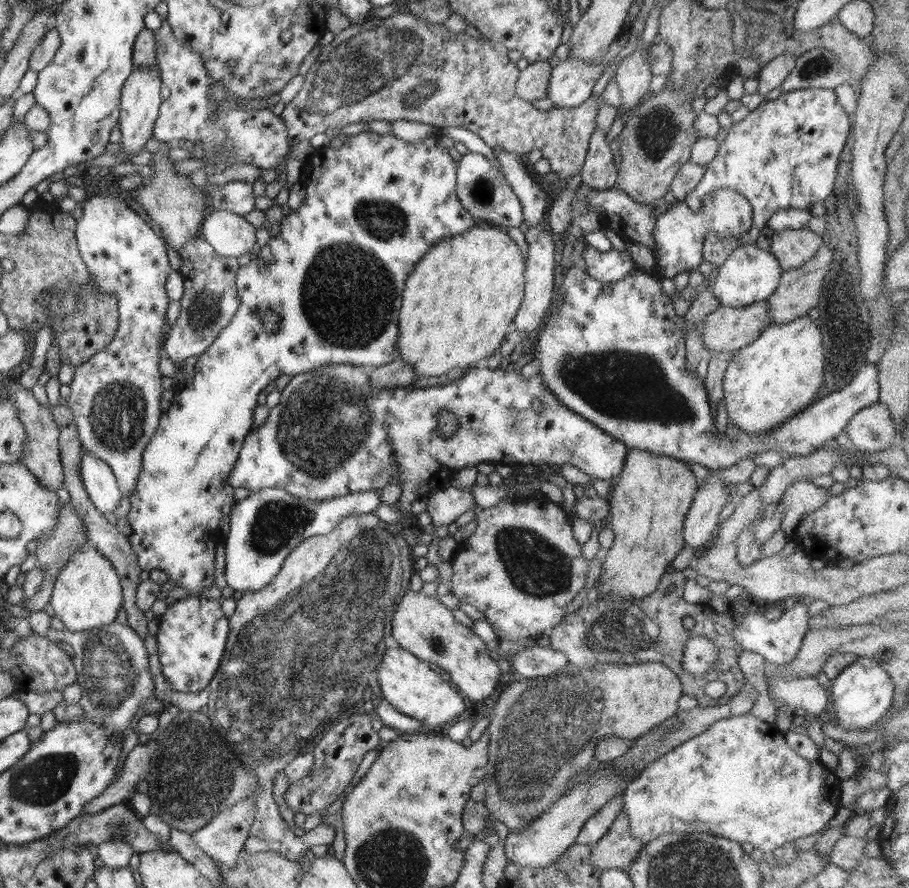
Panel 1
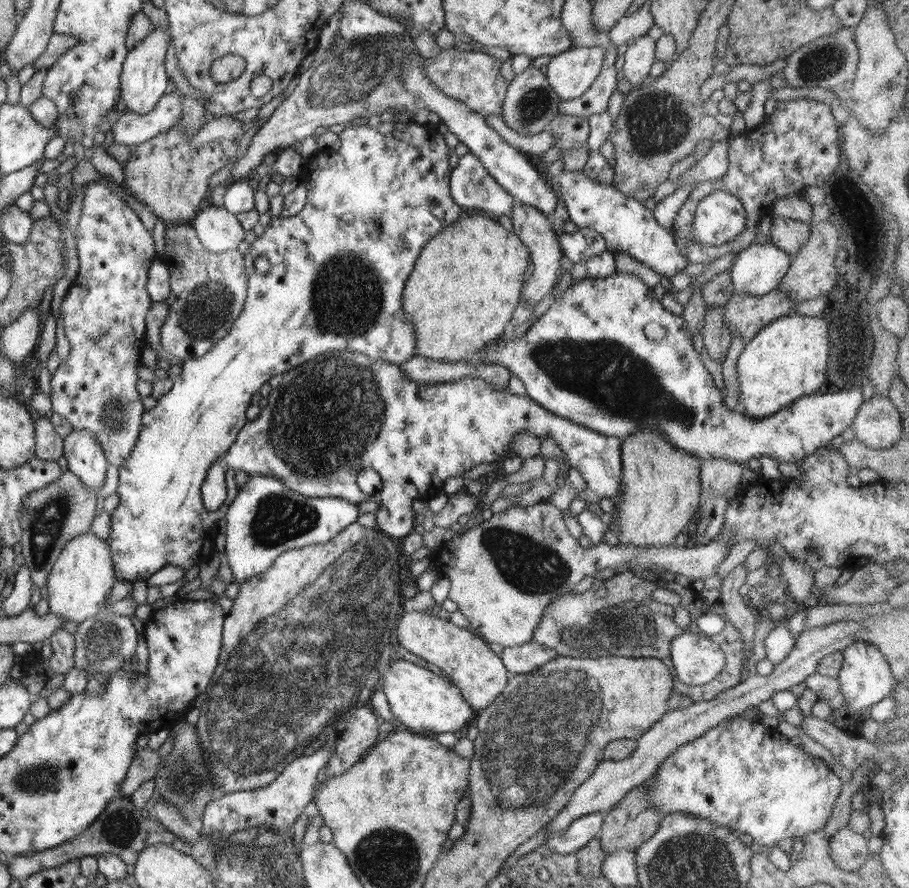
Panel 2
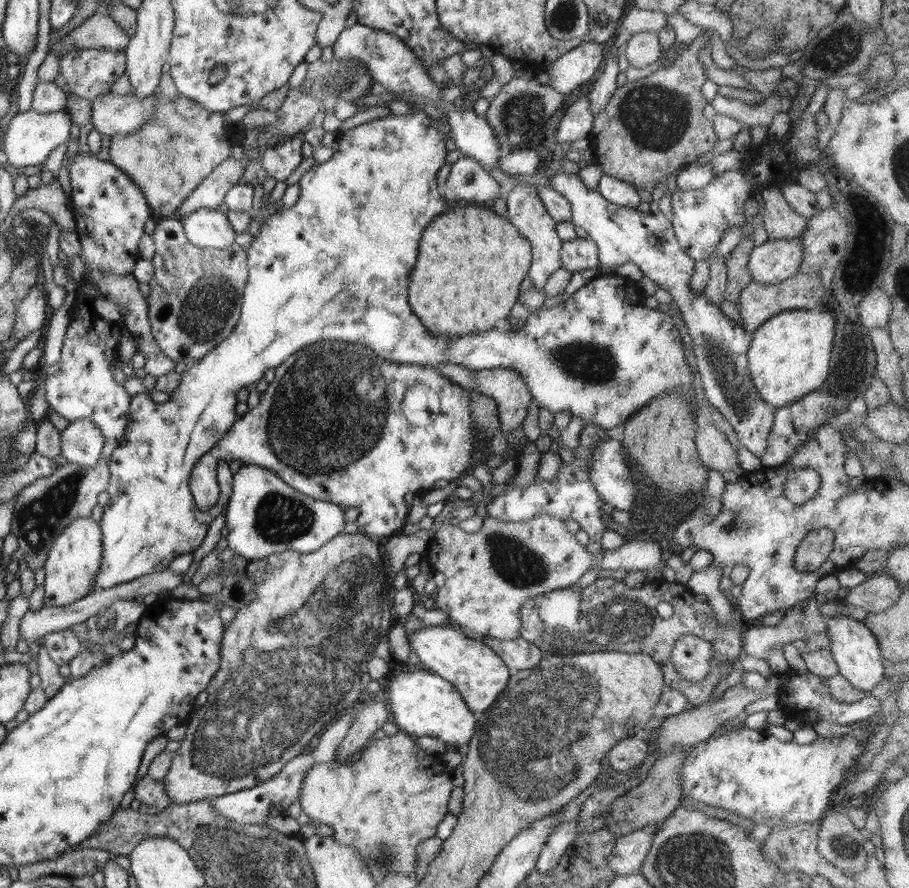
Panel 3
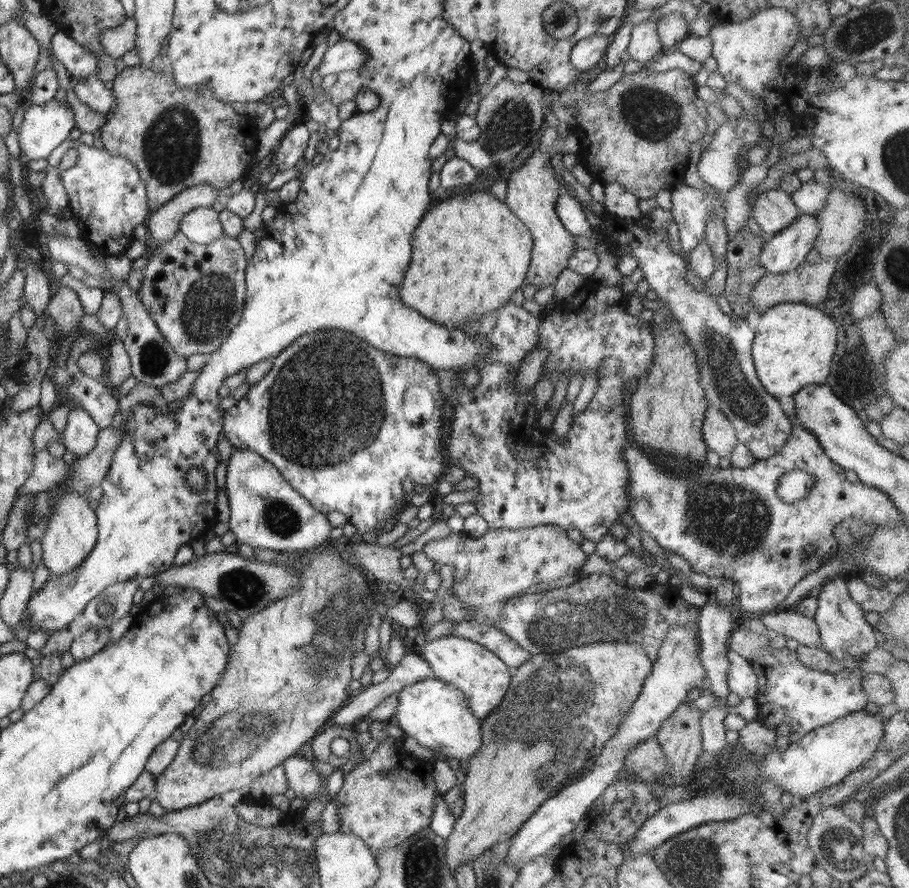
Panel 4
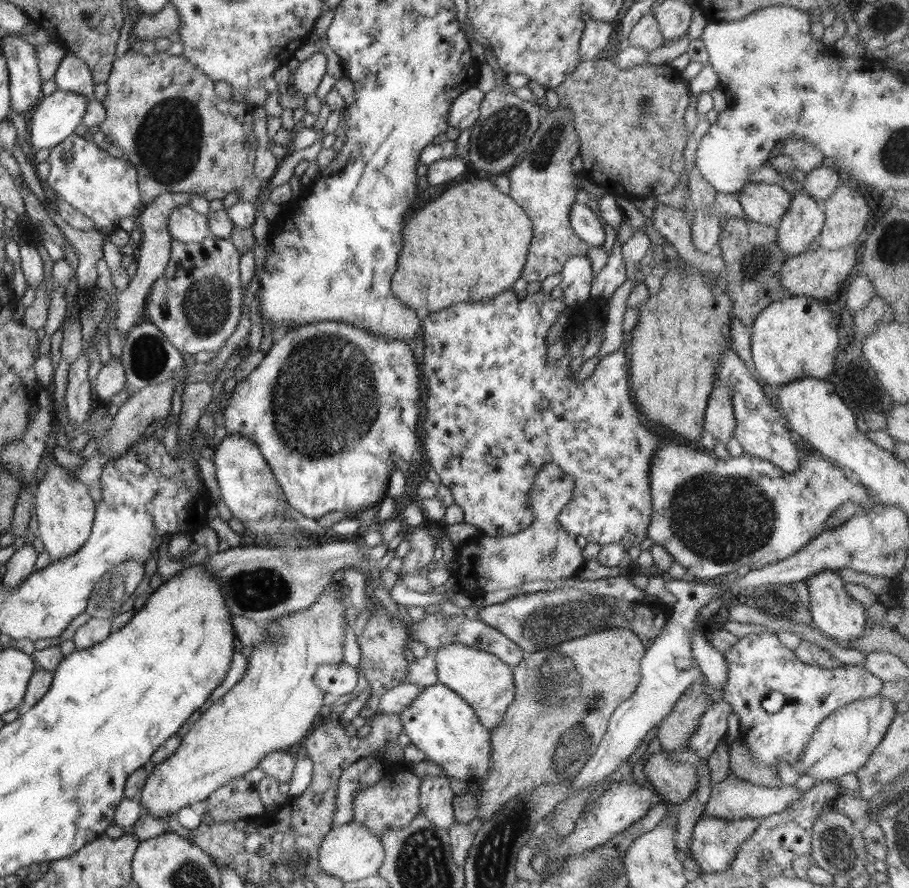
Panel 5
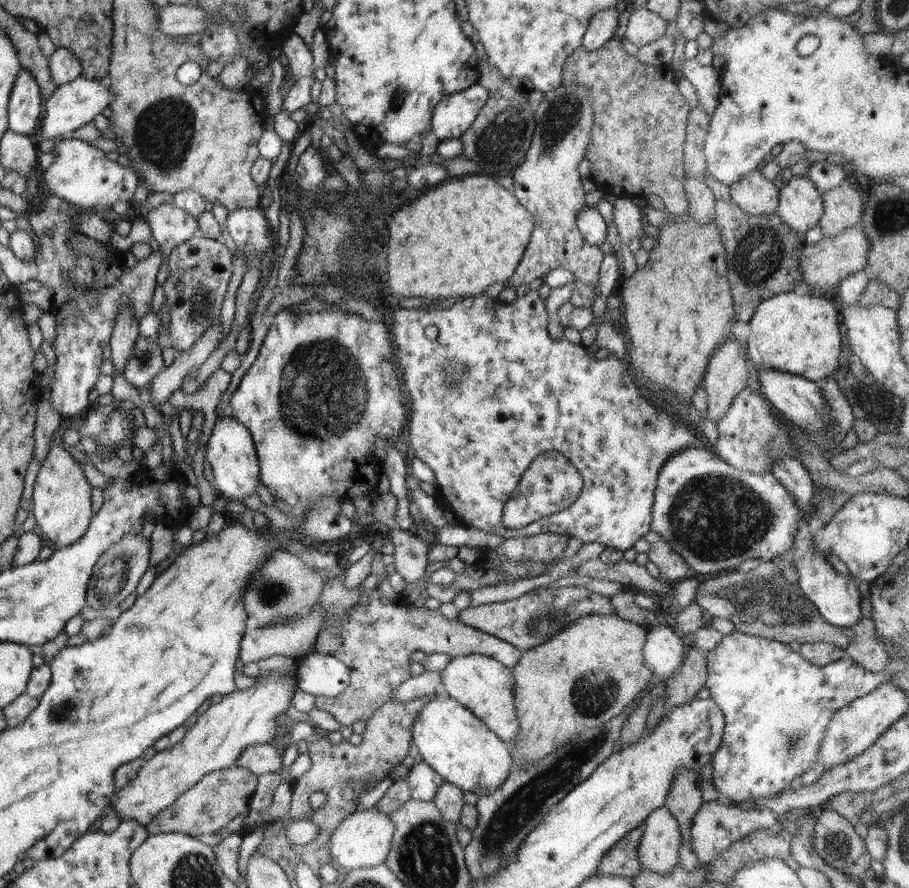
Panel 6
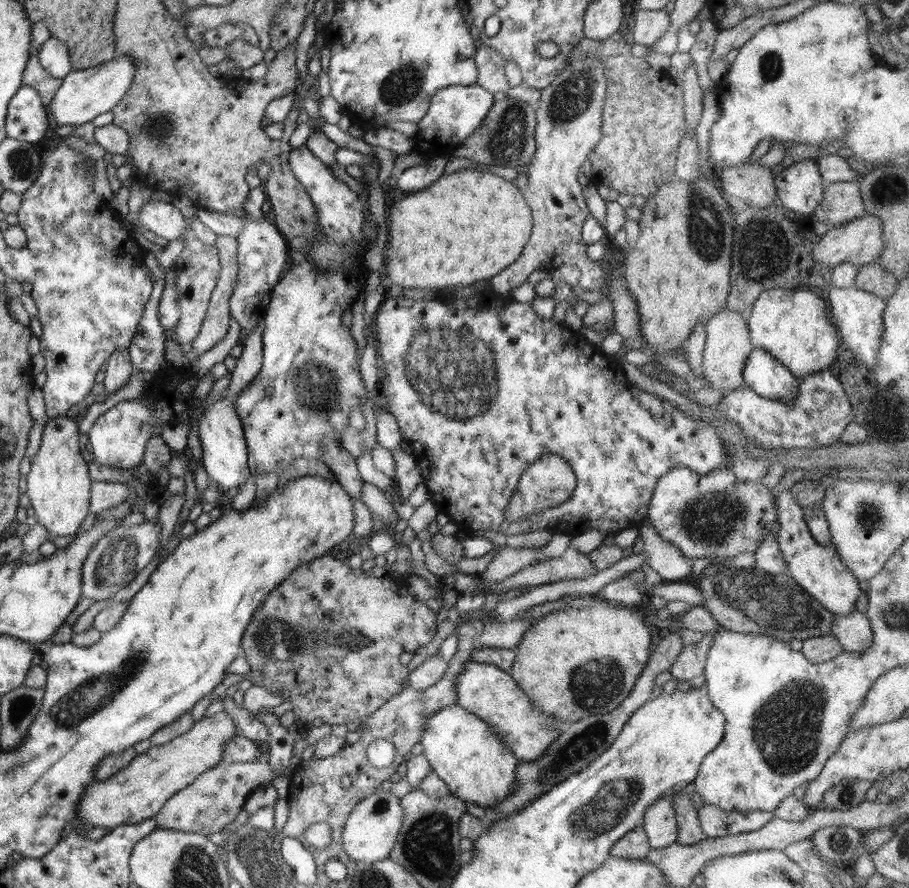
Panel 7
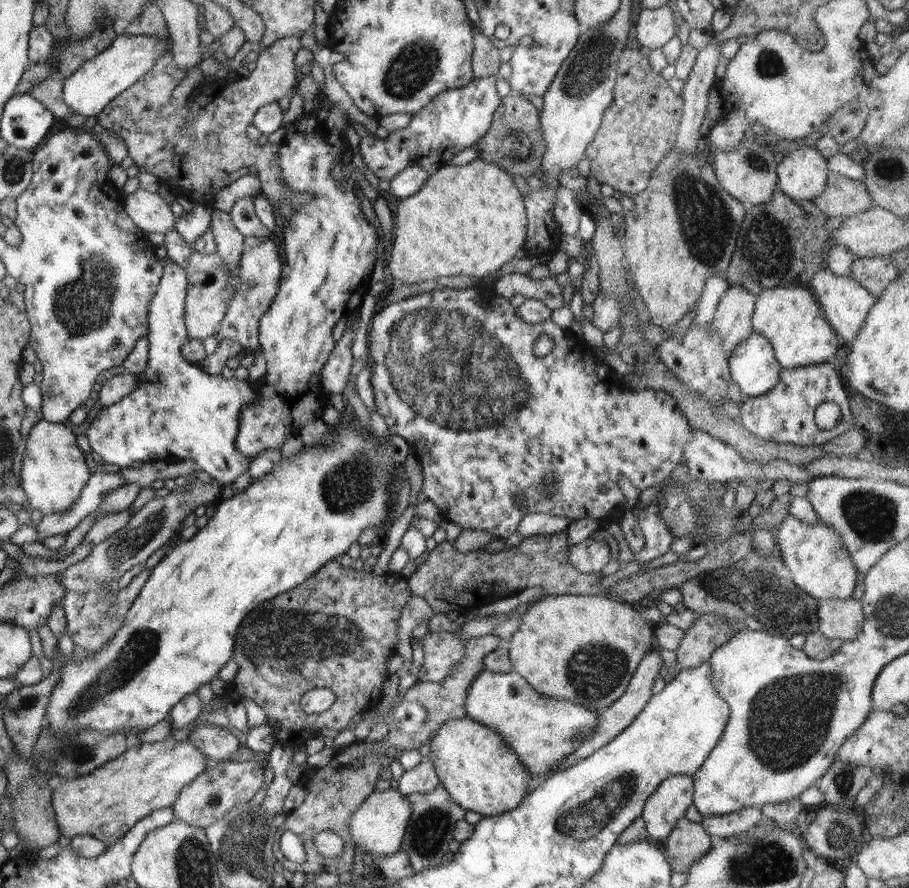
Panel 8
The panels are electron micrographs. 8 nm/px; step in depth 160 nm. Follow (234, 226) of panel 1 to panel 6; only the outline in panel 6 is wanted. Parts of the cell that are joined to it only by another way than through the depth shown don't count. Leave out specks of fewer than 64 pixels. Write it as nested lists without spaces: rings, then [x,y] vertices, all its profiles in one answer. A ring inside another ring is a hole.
[[[173,203],[161,204],[158,208],[146,212],[146,220],[151,233],[164,253],[164,262],[156,275],[156,284],[162,286],[170,274],[170,251],[200,234],[197,218],[176,207]]]

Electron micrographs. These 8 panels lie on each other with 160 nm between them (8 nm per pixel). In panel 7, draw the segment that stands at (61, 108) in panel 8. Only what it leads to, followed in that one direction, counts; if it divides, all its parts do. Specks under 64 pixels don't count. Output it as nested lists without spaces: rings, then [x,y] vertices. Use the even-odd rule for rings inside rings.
[[[33,50],[23,73],[23,85],[30,86],[38,92],[44,108],[52,103],[52,99],[62,85],[62,81],[63,79],[57,79],[48,74],[38,61],[38,51]]]

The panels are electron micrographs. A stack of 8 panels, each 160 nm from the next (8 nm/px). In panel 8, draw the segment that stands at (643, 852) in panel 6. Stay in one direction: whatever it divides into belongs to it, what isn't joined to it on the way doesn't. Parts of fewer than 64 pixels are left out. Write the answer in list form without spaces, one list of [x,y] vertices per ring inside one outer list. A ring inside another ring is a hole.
[[[672,775],[663,780],[644,803],[641,817],[652,841],[662,844],[676,821],[693,804],[693,776]]]

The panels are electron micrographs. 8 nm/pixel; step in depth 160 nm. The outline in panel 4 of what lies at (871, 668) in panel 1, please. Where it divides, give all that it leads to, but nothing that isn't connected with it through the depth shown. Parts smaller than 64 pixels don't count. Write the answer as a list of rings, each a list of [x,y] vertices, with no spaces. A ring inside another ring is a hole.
[[[840,576],[820,586],[821,592],[817,597],[818,608],[814,620],[819,628],[821,648],[846,669],[863,673],[859,668],[862,656],[881,646],[882,642],[878,632],[864,619],[863,608],[849,596],[847,584],[843,579],[843,576]]]

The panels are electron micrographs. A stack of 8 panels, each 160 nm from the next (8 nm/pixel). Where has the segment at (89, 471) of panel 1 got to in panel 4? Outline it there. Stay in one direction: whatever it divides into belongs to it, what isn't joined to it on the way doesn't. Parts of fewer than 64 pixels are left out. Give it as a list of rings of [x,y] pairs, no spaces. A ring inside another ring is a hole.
[[[72,406],[60,439],[65,444],[67,452],[81,457],[94,448],[99,430],[99,426],[93,421],[89,412],[83,408]]]

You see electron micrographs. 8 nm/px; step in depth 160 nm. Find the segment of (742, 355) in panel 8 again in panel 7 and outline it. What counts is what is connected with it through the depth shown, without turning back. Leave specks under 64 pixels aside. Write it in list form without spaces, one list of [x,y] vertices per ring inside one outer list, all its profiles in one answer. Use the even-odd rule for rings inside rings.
[[[753,347],[752,352],[748,355],[743,370],[743,379],[746,388],[751,388],[756,394],[764,398],[789,401],[796,396],[798,377],[794,376],[788,368],[780,364],[769,352],[763,348]]]

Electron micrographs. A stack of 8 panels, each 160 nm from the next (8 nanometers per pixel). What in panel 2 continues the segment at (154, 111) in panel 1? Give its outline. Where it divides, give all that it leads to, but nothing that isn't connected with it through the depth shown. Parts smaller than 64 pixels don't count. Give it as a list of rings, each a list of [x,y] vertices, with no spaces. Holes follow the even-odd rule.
[[[154,25],[152,32],[140,44],[136,44],[134,50],[128,52],[123,64],[123,72],[120,79],[121,100],[124,101],[126,108],[128,108],[127,110],[137,115],[145,115],[154,110],[169,85],[169,77],[165,70],[169,34],[166,34],[166,29],[164,28],[164,25],[160,27]]]

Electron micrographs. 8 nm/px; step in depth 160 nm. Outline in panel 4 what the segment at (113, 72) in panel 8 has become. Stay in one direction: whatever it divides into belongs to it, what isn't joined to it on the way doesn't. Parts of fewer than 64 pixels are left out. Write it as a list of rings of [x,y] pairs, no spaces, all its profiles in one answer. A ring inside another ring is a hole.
[[[54,99],[42,106],[29,106],[18,133],[21,157],[46,160],[52,151],[68,144],[67,138],[75,127],[75,114],[68,105]]]

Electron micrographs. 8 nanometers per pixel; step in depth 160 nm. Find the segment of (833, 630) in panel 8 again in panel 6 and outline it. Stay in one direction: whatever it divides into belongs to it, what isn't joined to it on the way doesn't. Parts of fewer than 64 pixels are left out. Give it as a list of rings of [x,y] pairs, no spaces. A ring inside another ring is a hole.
[[[862,617],[850,628],[848,648],[844,649],[846,659],[872,672],[880,672],[888,666],[890,654],[875,637],[875,624],[871,618]]]

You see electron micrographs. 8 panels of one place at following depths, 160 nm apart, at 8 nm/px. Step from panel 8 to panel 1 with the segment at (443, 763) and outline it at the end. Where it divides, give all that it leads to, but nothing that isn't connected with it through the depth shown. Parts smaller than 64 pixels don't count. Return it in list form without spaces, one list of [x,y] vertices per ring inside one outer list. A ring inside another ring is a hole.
[[[392,648],[384,652],[380,661],[378,682],[382,698],[386,699],[400,714],[421,722],[426,731],[432,733],[434,728],[458,718],[464,712],[463,695],[456,687],[440,677],[440,673],[430,669],[428,663],[418,660],[416,656],[402,648]]]

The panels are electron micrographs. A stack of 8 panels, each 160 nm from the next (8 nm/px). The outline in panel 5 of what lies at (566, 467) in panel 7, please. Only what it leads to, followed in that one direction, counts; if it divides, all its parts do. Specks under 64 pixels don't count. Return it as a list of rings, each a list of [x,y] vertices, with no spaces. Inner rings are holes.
[[[546,463],[542,466],[533,480],[527,500],[534,513],[532,525],[514,535],[490,537],[482,534],[482,538],[473,538],[468,546],[472,576],[468,572],[468,580],[457,582],[460,591],[471,596],[487,597],[492,592],[517,589],[528,582],[573,577],[586,561],[575,538],[560,527],[557,517],[564,505],[570,503],[574,489],[574,479],[557,464]]]

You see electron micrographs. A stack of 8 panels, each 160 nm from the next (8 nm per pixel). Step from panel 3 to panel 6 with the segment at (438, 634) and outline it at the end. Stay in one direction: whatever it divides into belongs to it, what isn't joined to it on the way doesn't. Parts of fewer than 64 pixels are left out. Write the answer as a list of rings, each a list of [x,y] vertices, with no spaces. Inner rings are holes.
[[[483,655],[452,657],[441,671],[442,689],[451,698],[474,713],[496,736],[510,746],[519,735],[519,720],[515,713],[515,678],[511,669]]]

